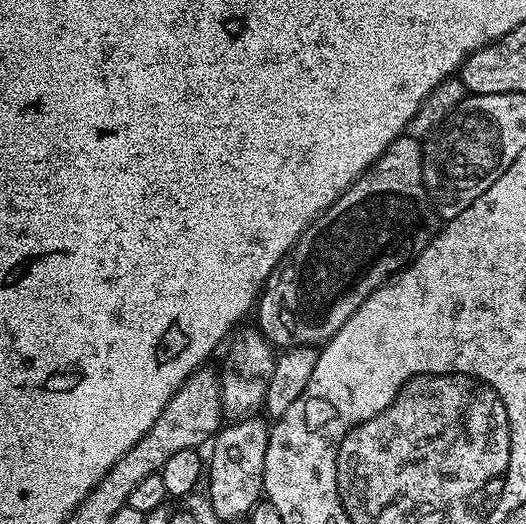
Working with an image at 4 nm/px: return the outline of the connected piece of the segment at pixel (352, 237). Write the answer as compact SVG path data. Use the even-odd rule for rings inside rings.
M402 136L397 138L383 152L383 156L379 156L379 160L373 166L370 166L364 174L357 177L352 184L343 191L338 198L333 201L328 208L321 213L299 236L297 243L292 246L285 259L282 260L280 266L275 267L271 272L271 276L265 282L265 287L261 289L261 297L255 306L256 325L265 333L265 339L273 343L277 348L288 348L290 346L311 346L320 347L326 342L330 342L335 336L335 332L339 332L339 328L343 328L343 324L347 324L347 320L351 320L351 316L363 304L363 300L367 300L367 296L371 296L371 292L375 292L386 282L397 277L406 266L417 259L423 252L423 248L429 246L429 242L437 235L439 229L439 219L437 209L433 206L433 201L429 199L429 193L425 187L423 180L423 156L421 155L423 146L416 137Z

